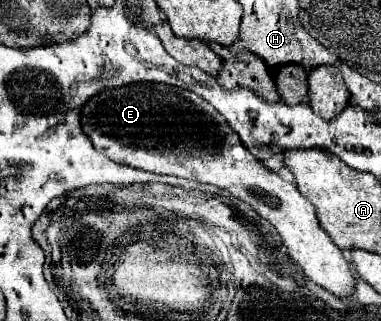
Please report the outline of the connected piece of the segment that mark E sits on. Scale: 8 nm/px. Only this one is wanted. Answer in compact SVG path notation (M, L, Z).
M134 83L106 89L82 105L80 123L92 145L116 163L228 189L276 227L290 259L302 267L308 279L334 295L344 297L352 293L354 273L350 261L346 261L344 253L318 225L314 205L300 195L294 183L260 165L244 149L240 137L232 133L224 117L196 93L164 83Z

